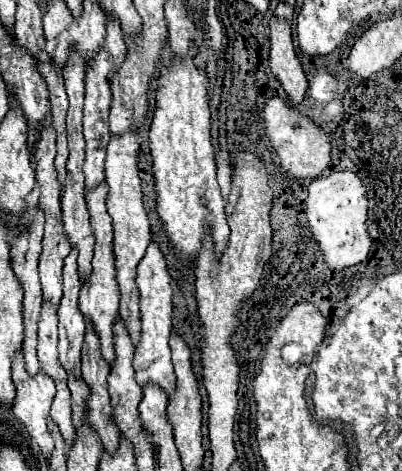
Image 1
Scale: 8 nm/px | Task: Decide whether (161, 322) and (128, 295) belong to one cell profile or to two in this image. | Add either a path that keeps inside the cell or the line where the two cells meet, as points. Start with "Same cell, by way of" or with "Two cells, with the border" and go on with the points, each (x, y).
Two cells, with the border (135, 346), (141, 340), (140, 303), (139, 290), (136, 284), (136, 270), (141, 259), (145, 256), (147, 247), (154, 241)

